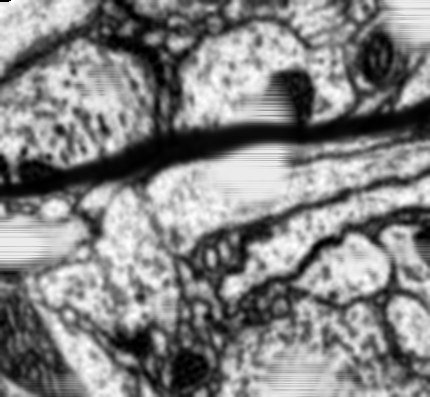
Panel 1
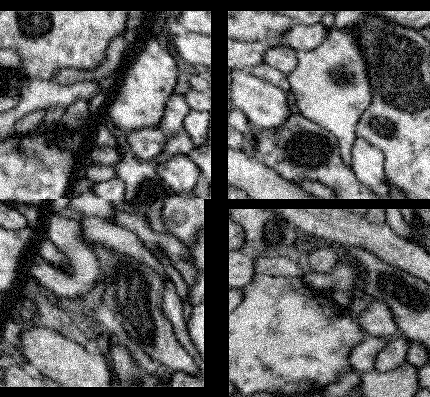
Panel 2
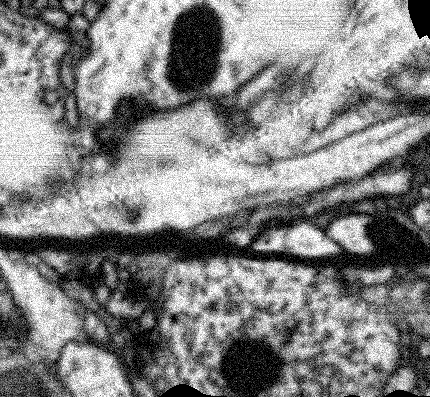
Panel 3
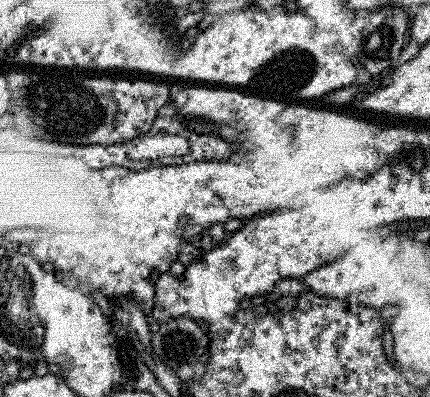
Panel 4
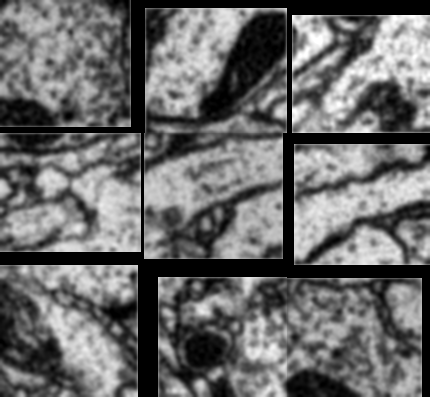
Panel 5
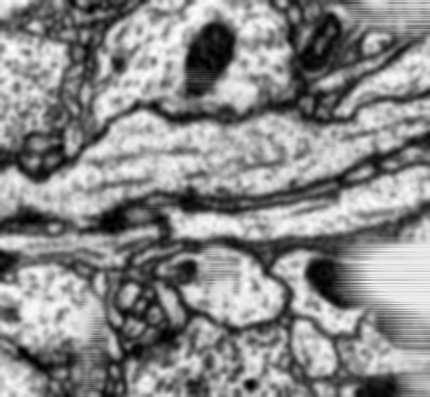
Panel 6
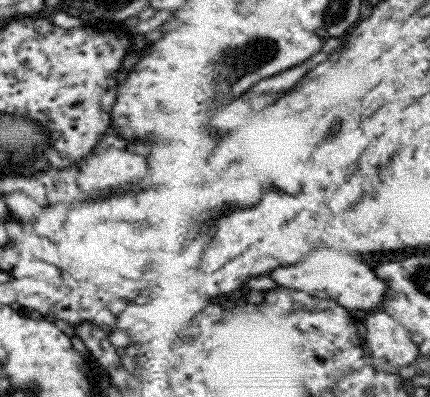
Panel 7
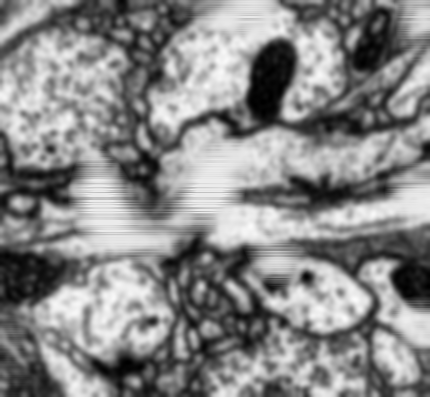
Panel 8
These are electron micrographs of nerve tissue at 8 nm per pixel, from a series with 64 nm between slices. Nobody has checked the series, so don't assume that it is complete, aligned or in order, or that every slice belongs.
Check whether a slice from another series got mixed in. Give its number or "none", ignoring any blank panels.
2

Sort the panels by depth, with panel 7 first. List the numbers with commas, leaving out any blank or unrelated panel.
7, 4, 5, 1, 3, 8, 6

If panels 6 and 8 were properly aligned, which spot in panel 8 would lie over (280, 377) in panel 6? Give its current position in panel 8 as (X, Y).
(358, 386)

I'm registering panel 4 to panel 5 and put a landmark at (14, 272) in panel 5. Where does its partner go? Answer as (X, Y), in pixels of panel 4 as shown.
(23, 245)

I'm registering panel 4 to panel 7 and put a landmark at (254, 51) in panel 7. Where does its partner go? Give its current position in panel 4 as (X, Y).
(290, 67)

